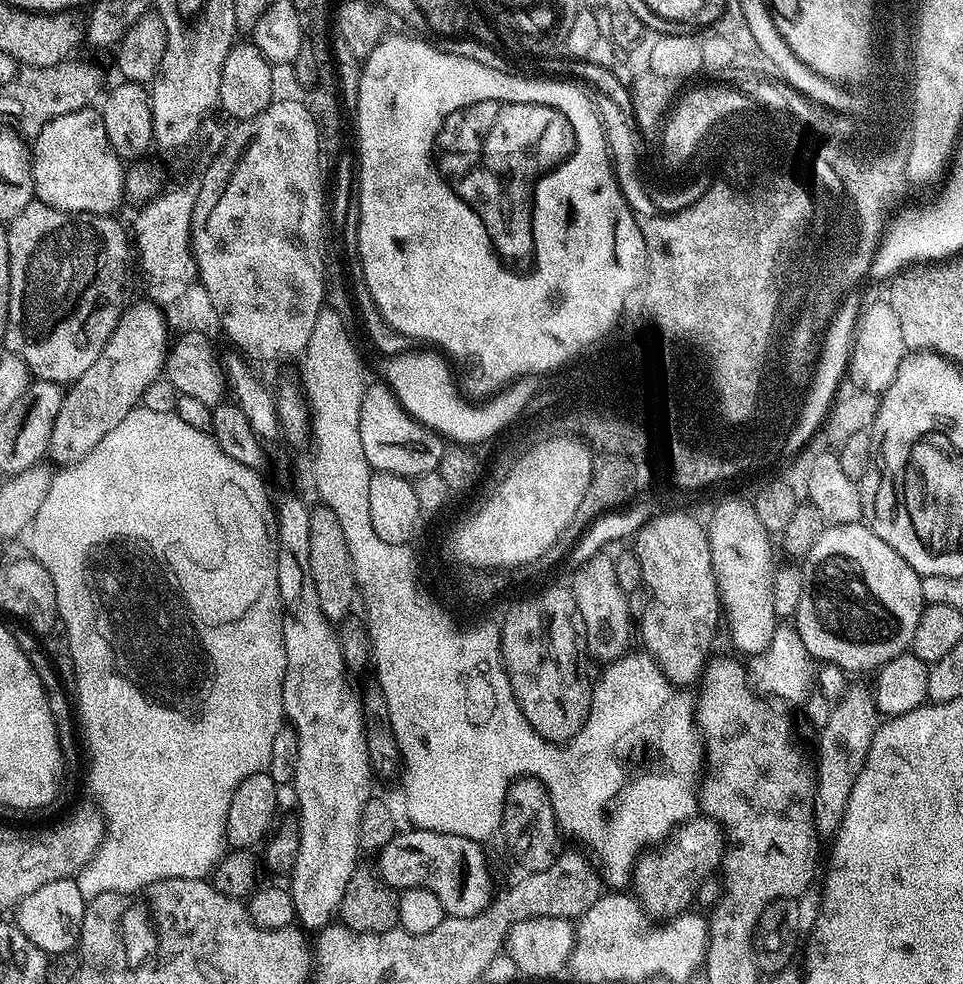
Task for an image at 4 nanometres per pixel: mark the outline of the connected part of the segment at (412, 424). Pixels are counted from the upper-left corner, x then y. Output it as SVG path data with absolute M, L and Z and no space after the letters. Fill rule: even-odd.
M384 382L369 383L364 389L360 407L360 437L364 457L372 469L409 478L437 471L446 447L445 441L436 432L408 413Z

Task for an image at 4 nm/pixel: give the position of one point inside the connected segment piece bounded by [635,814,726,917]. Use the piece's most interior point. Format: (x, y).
(667, 883)

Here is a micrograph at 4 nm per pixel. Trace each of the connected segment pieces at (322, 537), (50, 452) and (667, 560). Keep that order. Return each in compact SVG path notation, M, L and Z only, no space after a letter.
M323 506L311 509L310 518L310 578L314 578L314 590L318 590L318 606L329 622L343 622L353 615L352 607L358 604L356 575L346 546L346 534L338 526L338 518Z
M143 303L136 304L133 308L131 305L125 311L114 334L106 342L102 354L98 354L94 366L90 366L86 374L73 380L65 391L58 418L54 418L54 430L50 430L50 442L46 453L47 459L52 459L56 466L82 462L82 458L86 458L86 454L90 454L90 450L94 450L94 446L98 446L98 442L102 442L102 438L106 438L106 434L110 434L110 430L114 430L114 426L118 426L118 422L122 422L122 418L126 418L126 414L130 414L133 408L141 403L146 386L161 379L164 357L168 355L170 347L170 335L168 336L168 328L164 325L164 316L160 313L163 311L154 303Z
M665 511L642 525L634 536L634 542L636 542L634 551L638 558L638 566L642 566L643 587L648 589L646 614L638 618L640 636L645 644L643 647L674 684L695 685L703 673L704 665L710 659L708 650L716 634L716 623L719 620L721 623L722 620L720 590L716 586L707 527L684 512Z

